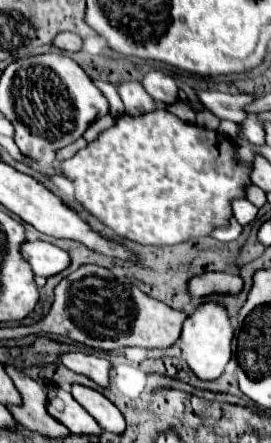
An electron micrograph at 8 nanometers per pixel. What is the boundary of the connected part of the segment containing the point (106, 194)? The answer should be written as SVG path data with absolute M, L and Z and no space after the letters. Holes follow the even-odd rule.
M155 110L151 114L145 114L145 116L121 116L117 118L115 126L105 130L95 142L91 142L87 148L79 150L73 158L61 162L61 168L65 172L65 176L73 182L73 188L75 188L75 198L93 214L97 216L103 224L107 224L115 234L119 234L121 238L127 238L127 240L133 240L133 242L139 242L139 244L179 244L179 242L185 242L189 238L199 238L199 236L207 236L207 232L211 232L213 228L219 228L219 226L225 226L231 218L231 202L235 198L243 198L245 196L245 188L251 184L249 180L249 172L251 172L251 166L247 164L237 164L237 160L233 158L233 144L219 132L211 132L211 130L205 130L201 126L195 126L195 124L187 124L187 122L181 122L175 114L167 112L167 110ZM223 152L229 152L229 156L225 158Z

